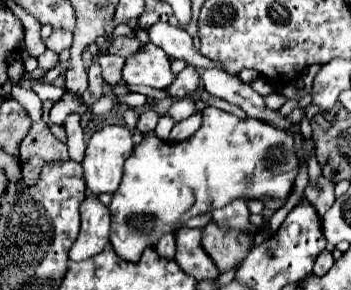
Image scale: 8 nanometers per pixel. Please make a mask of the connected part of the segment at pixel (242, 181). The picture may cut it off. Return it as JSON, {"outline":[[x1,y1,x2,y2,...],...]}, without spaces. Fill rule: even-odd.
{"outline":[[207,107,203,111,203,123,199,131,181,141,165,143,155,135,145,135,139,145,135,145,131,159,125,163,125,175,119,189,113,193,109,203,111,211,111,245,127,261,139,261,145,247,153,247,161,235,177,231,181,221,195,215,209,213,213,209,225,207,233,199,287,199,291,193,295,175,299,169,295,141,291,131,281,131,259,119,239,119,231,113,225,113,217,107]]}

